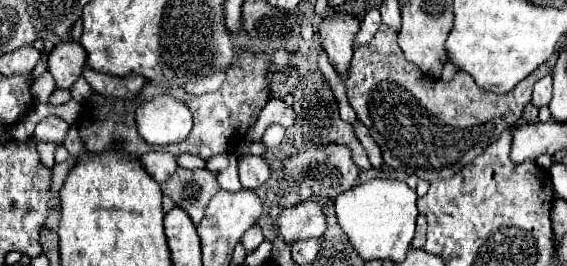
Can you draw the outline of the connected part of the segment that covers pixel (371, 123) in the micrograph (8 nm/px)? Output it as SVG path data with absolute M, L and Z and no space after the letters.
M381 24L381 28L377 30L371 42L355 48L355 54L353 54L347 76L343 78L343 84L347 88L349 104L357 112L359 122L363 122L369 128L373 140L377 140L383 152L385 164L391 166L393 170L415 174L421 180L435 182L435 180L443 180L461 172L461 168L473 162L489 144L493 144L493 140L497 140L497 136L505 128L515 126L523 114L523 108L531 100L533 84L547 74L549 74L549 66L541 64L535 72L531 72L525 80L521 80L507 94L485 92L465 72L457 72L451 82L443 82L439 78L425 76L421 68L417 68L415 64L409 64L397 44L397 32Z

